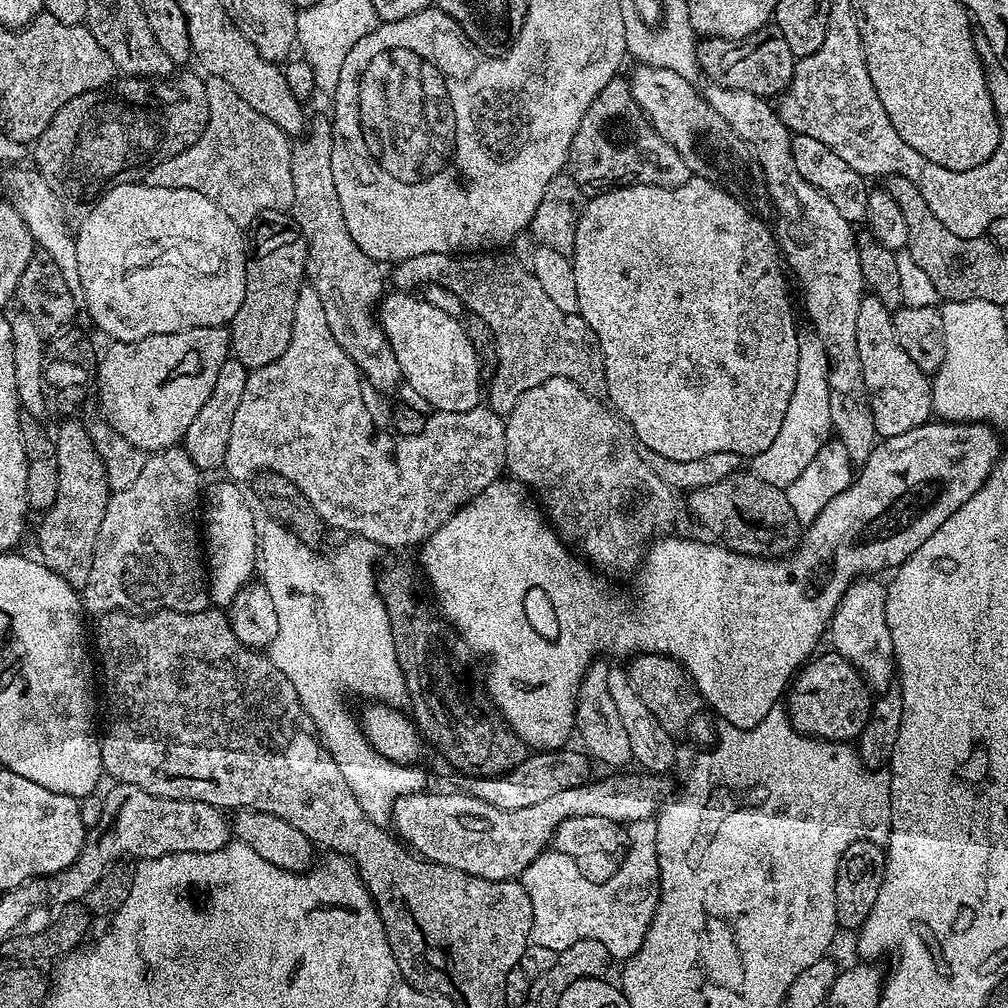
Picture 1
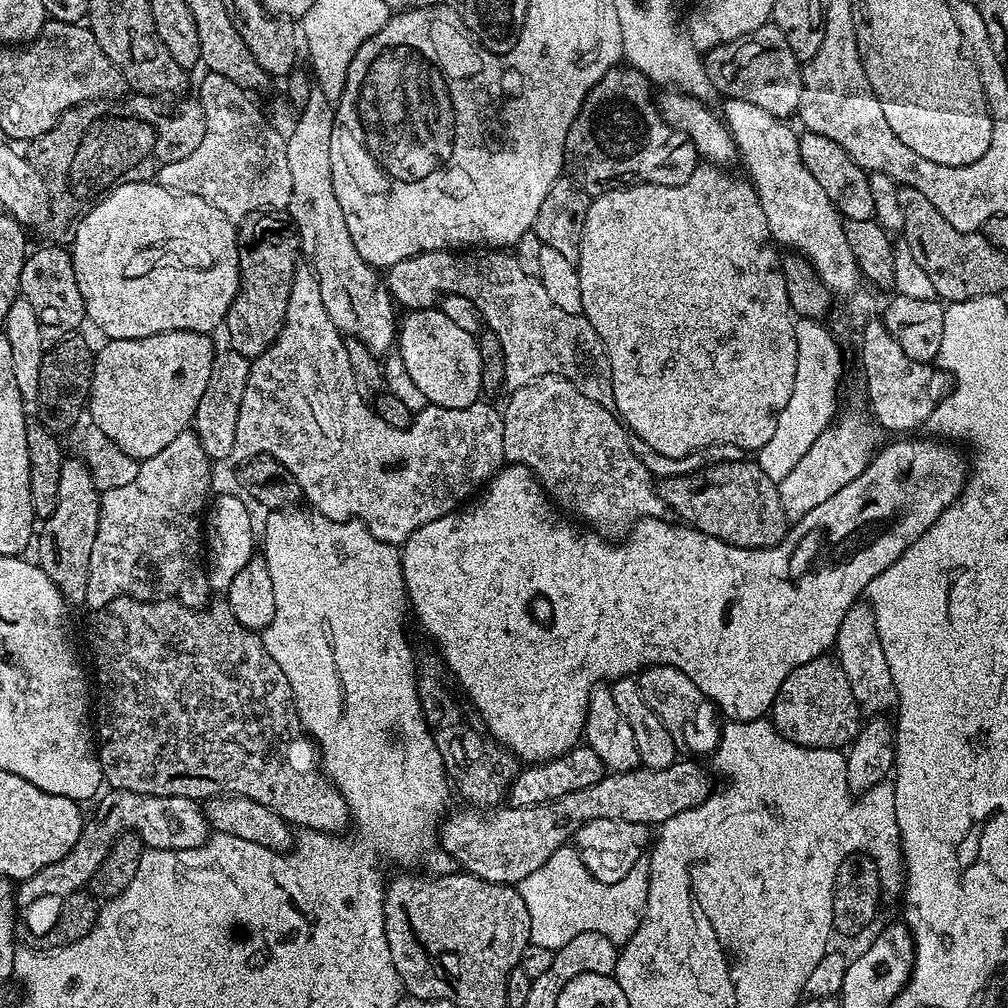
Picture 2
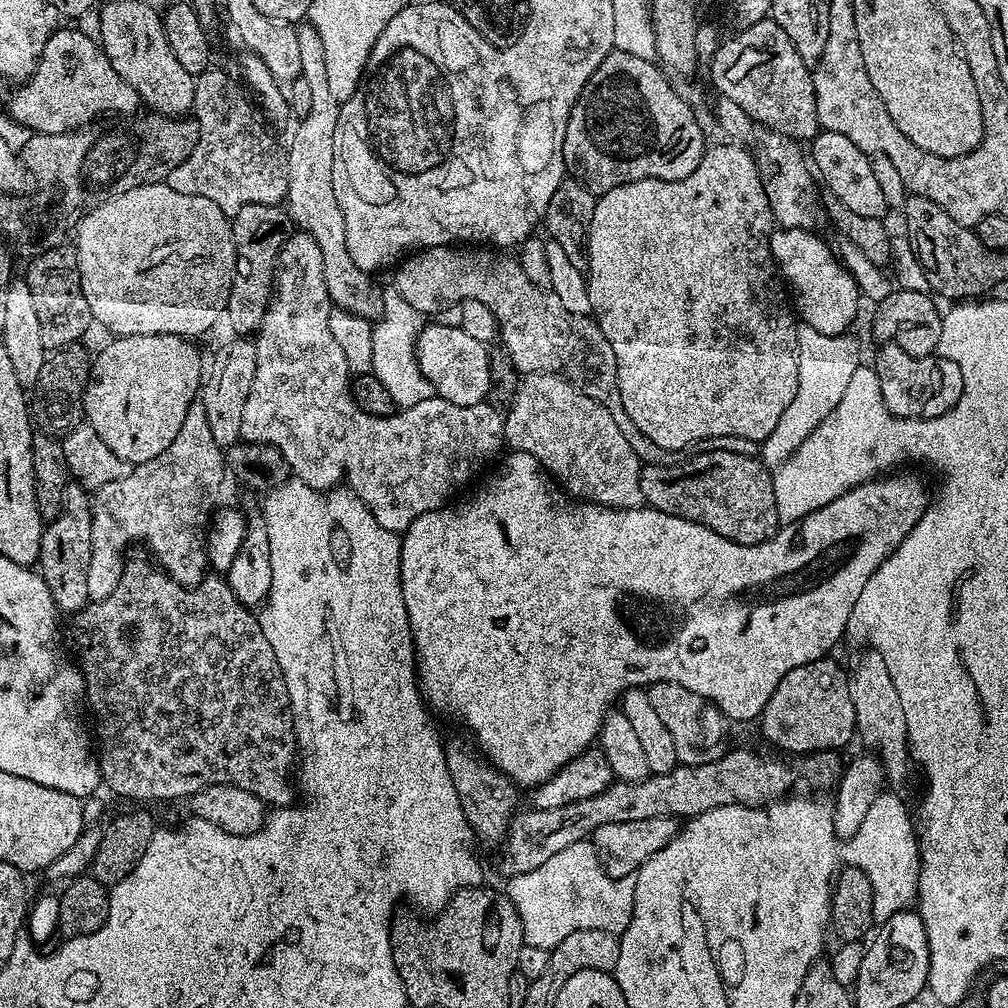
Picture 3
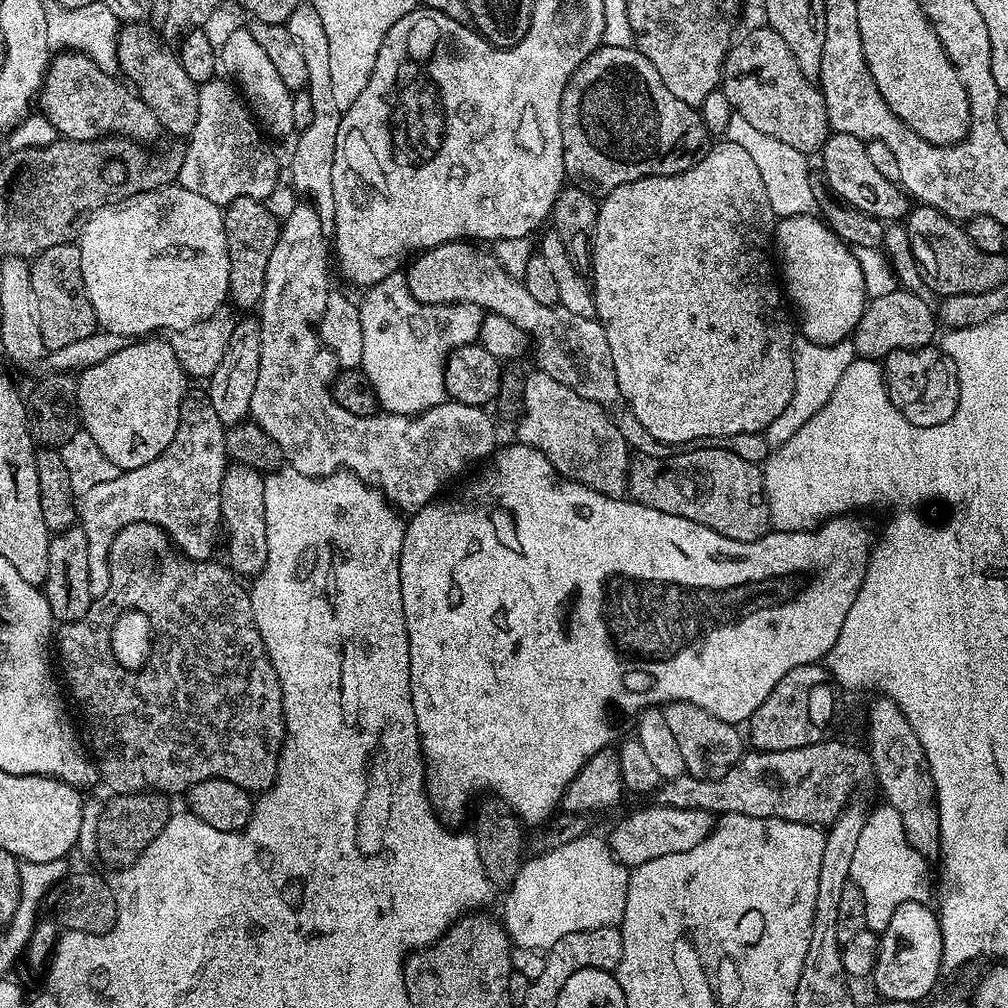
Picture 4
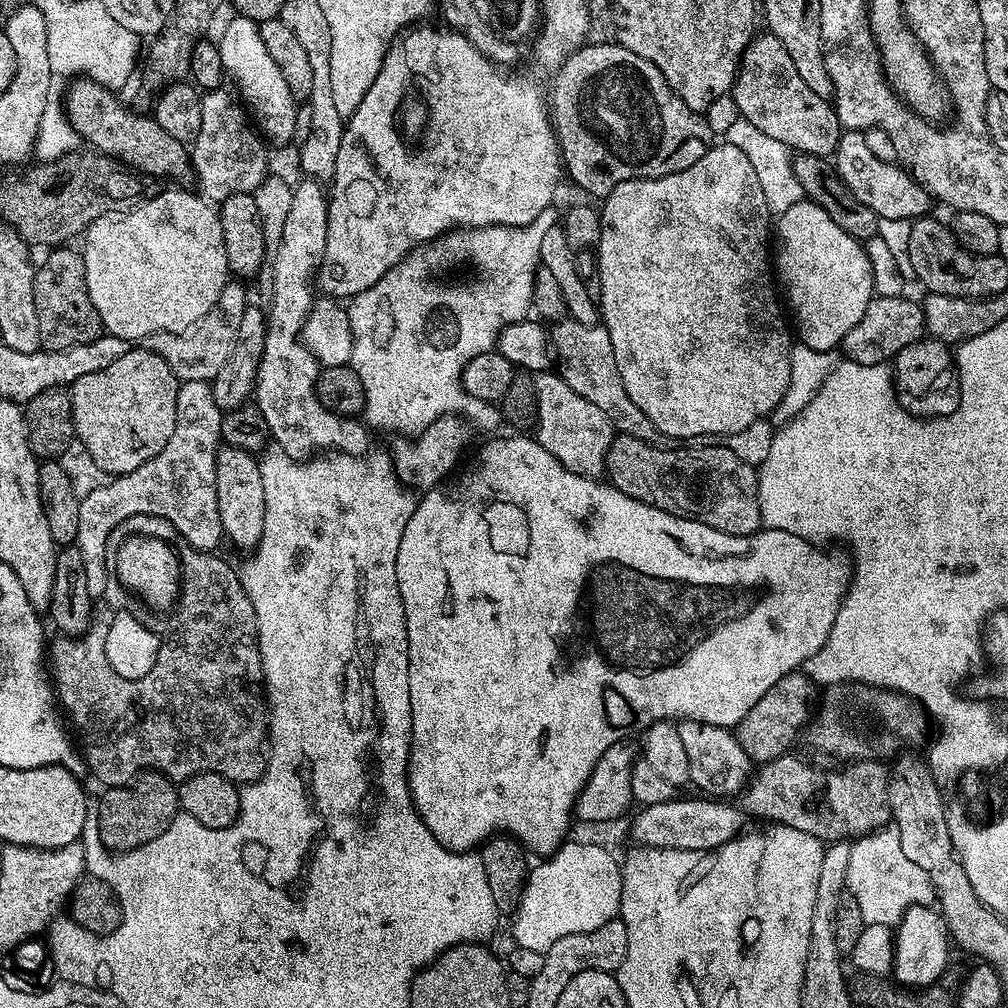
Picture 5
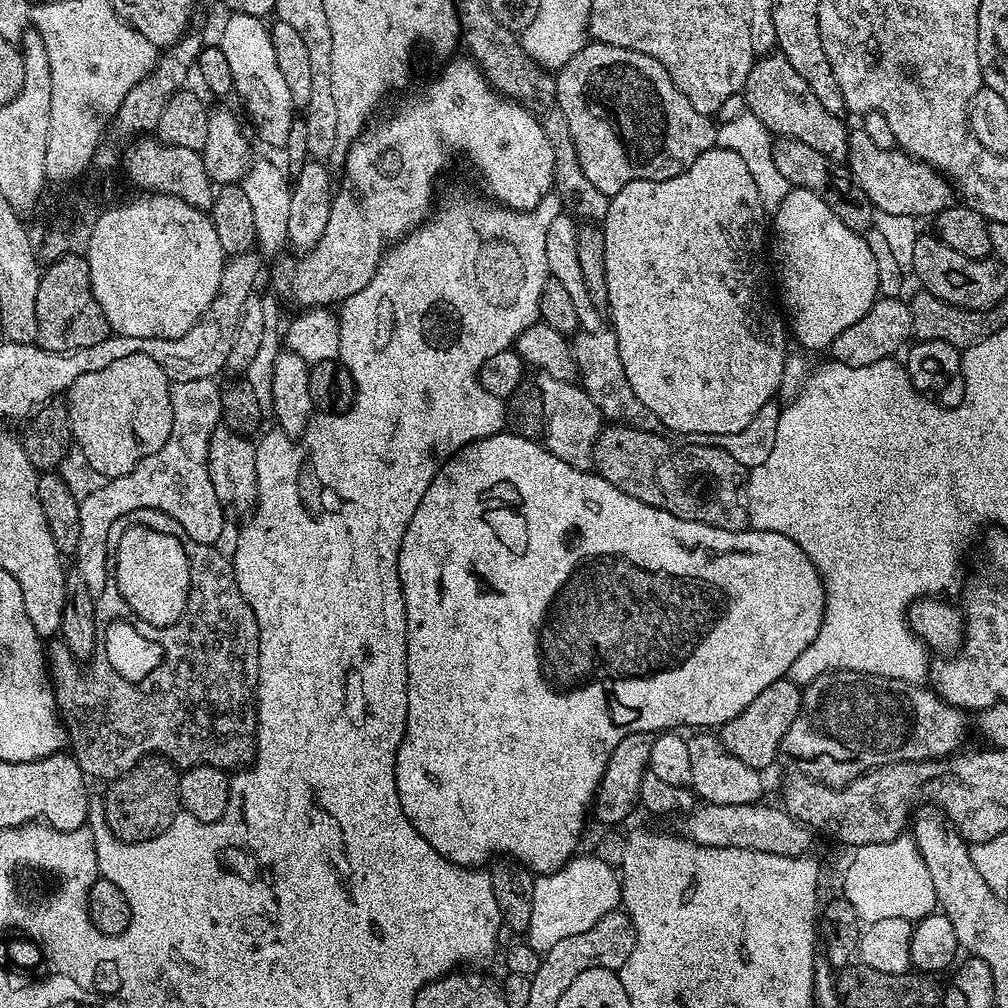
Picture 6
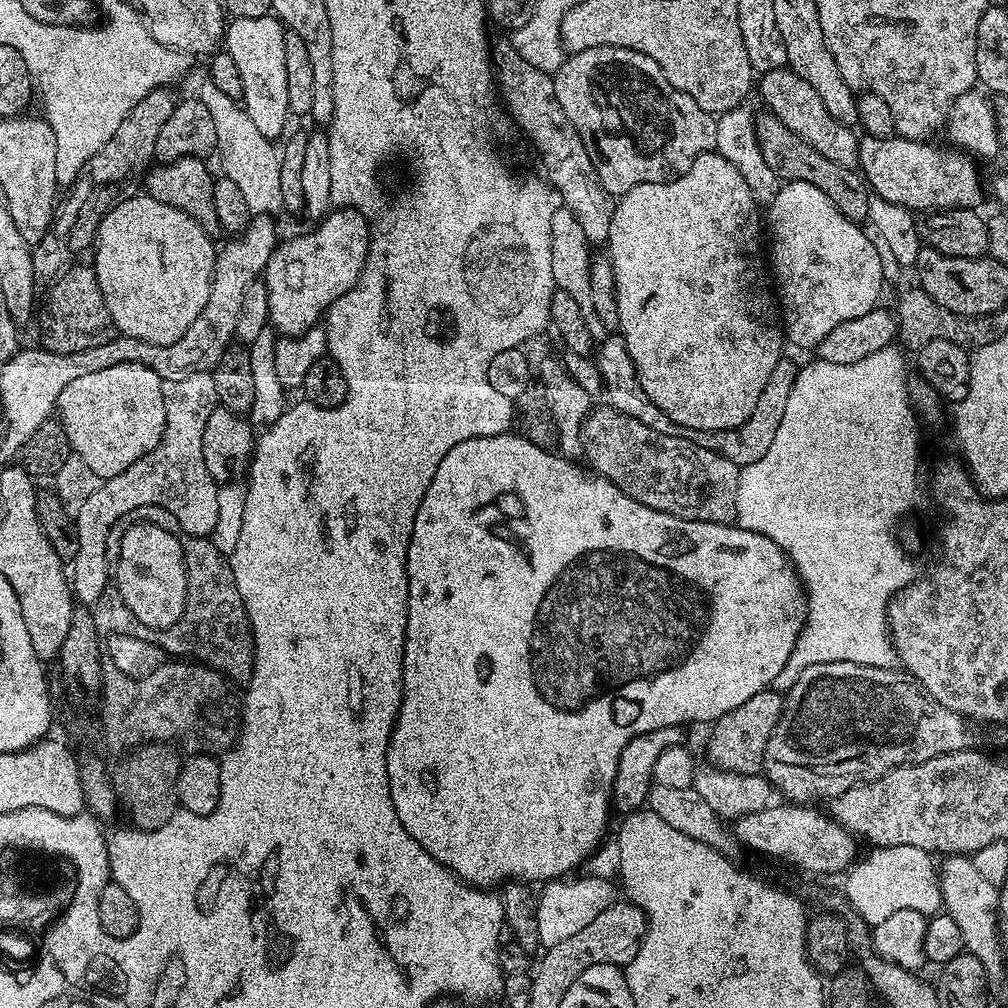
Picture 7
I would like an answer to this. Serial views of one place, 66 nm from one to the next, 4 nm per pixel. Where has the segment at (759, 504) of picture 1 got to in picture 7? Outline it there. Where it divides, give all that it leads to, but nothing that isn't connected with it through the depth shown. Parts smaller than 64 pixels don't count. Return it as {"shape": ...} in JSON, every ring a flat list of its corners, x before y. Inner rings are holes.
{"shape":[[596,406,589,411,580,431,580,446,582,456,588,459,587,467,595,475,614,482,622,494,634,498,634,502,642,502,642,506,650,506,650,510,690,522,732,524,735,521,741,465,730,462,730,458,714,454,714,450,694,446,694,442,686,442,686,438,658,434,658,430,642,426,638,418,630,418,607,406]]}

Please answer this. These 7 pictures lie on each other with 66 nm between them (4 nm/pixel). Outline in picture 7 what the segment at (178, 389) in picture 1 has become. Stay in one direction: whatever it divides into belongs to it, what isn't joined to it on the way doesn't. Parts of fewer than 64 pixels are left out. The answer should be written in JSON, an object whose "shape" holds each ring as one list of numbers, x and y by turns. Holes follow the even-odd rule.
{"shape":[[141,364,106,366,94,374,74,378,66,390,58,394,55,411,66,430,73,453,98,474,100,481,122,474,126,466,134,466,138,458,150,454,168,425,166,402,162,398,164,381,154,370]]}

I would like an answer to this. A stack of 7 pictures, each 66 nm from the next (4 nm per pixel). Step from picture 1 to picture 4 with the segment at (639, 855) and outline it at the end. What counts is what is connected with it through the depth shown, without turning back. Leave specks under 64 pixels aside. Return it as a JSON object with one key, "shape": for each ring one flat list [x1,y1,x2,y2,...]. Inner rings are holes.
{"shape":[[585,834,574,838,574,842,566,842,557,848,549,848,539,853,541,856,536,856,533,860,525,859,520,865,518,874,514,878,514,882,507,889,508,897,504,900,504,916,502,915,502,923,504,929,508,931,508,938,517,948,538,948,547,950,554,946,554,942,558,942,558,938,566,938,566,934,574,934,578,930,594,930,595,928,611,928,619,925,620,919,624,916,626,910,626,890,628,889,628,878,630,875,629,869,617,860,616,855,609,848,607,839,603,835,591,836]]}

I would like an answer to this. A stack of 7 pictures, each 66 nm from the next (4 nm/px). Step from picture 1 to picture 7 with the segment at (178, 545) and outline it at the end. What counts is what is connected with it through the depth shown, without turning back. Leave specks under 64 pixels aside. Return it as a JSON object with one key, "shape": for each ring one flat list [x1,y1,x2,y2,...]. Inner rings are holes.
{"shape":[[195,372,177,380,166,380,162,386,162,398,166,402,168,419,162,442,158,442,158,446,154,446,150,454,138,458,134,466,126,466,122,474,114,474,114,478,103,481,98,486,98,491,74,517,78,530,78,554,70,562,70,583,72,595,81,605,95,606,98,598,102,598,102,594,110,586,110,553,106,546,106,534,110,526,114,526,114,522,122,518,122,514,130,514,130,510,138,510,138,506,166,506,166,510,170,510,170,514,178,518,178,526,184,536,211,537,214,522,218,522,218,485,212,479,210,470,206,470,206,458,202,458,202,430,206,430,206,422,218,406,212,373]]}

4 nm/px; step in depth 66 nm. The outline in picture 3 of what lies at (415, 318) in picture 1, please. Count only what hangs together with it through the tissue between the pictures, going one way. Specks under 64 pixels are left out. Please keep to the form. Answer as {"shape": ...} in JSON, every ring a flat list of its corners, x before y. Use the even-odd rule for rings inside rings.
{"shape":[[425,323,416,340,416,361,433,393,454,406,474,406,487,401,490,390,489,345,470,338,466,330,448,324]]}

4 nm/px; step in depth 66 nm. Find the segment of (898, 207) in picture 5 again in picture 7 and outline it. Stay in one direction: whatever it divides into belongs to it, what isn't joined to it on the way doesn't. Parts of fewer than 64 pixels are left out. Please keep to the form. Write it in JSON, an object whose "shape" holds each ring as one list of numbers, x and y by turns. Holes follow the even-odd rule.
{"shape":[[864,134,859,137,859,142,859,171,862,173,869,189,875,195,886,198,886,202,894,202,903,208,910,208,916,214,927,214,941,208,979,209,981,207,980,203,984,200,984,192,986,196,986,188,985,185,984,188,980,185,980,172,976,169,977,161,971,155,960,150,953,150,951,147,948,147,949,149,935,148,932,142,908,140,899,134,890,136]]}

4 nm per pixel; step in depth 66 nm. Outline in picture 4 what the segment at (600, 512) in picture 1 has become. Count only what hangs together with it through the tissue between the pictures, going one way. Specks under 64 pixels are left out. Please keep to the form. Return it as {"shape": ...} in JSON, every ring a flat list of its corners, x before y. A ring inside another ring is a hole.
{"shape":[[539,370,526,375,524,412,515,421,515,439,538,449,567,480,590,486,607,496,623,497,628,487,630,449,618,434,611,416,602,406,582,398,570,386,562,386,558,378]]}

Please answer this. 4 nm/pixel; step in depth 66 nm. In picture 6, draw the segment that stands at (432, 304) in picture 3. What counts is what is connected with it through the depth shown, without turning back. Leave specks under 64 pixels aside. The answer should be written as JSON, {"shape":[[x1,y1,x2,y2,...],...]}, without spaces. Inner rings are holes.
{"shape":[[611,330,581,331,571,341,570,347,572,356,576,360,578,383,584,389,585,394,592,399,594,406,598,406,600,415,605,421,626,424,630,428,647,432,663,433,665,431,662,422,658,422,658,418,654,418,654,414,646,410,645,404,638,402,638,394,630,390,630,382,626,382,626,370,622,370,622,358,618,358,618,342,615,332]]}

